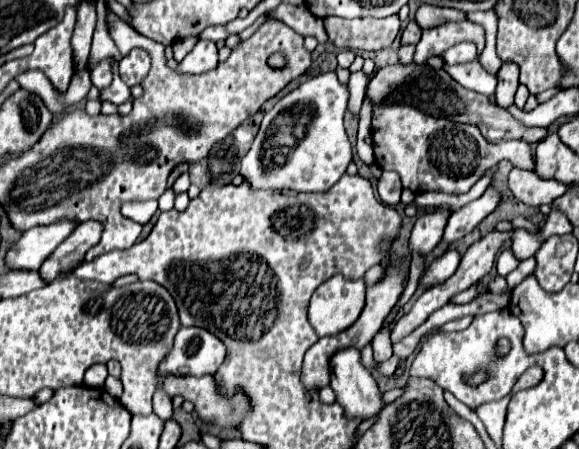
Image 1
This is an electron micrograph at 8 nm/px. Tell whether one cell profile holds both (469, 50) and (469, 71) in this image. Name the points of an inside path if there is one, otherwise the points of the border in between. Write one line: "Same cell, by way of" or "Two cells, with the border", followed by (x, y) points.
Two cells, with the border (445, 65), (453, 66), (454, 64), (461, 64), (467, 61), (479, 60)

